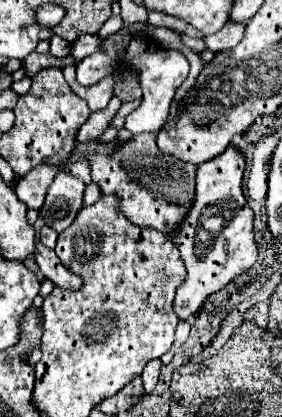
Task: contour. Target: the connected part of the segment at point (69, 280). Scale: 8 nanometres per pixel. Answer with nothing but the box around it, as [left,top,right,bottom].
[34,242,82,288]

